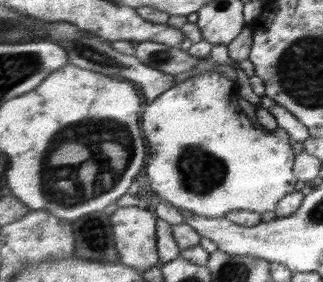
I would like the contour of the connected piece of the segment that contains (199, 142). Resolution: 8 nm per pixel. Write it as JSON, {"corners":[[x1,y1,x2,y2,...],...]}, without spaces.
{"corners":[[213,70,191,77,166,90,145,107,145,139,149,140,149,166,145,168,145,172,149,177,150,190,156,194,156,201,167,201,179,209,185,209,195,215,205,217,225,217,228,213,242,209,258,213,259,215,275,211,279,203,295,190,295,182,297,182,295,180,296,176,293,176,295,173,293,158,295,156,293,156,293,150,291,150,291,146,287,142,287,133,287,131,279,127,271,130,271,132,255,128,253,122,245,116,245,112,239,106,237,86,218,71]]}

